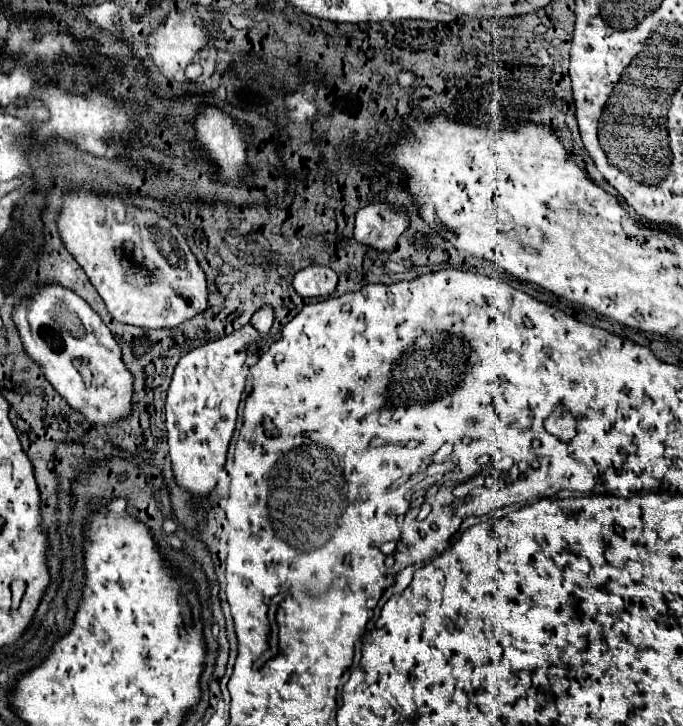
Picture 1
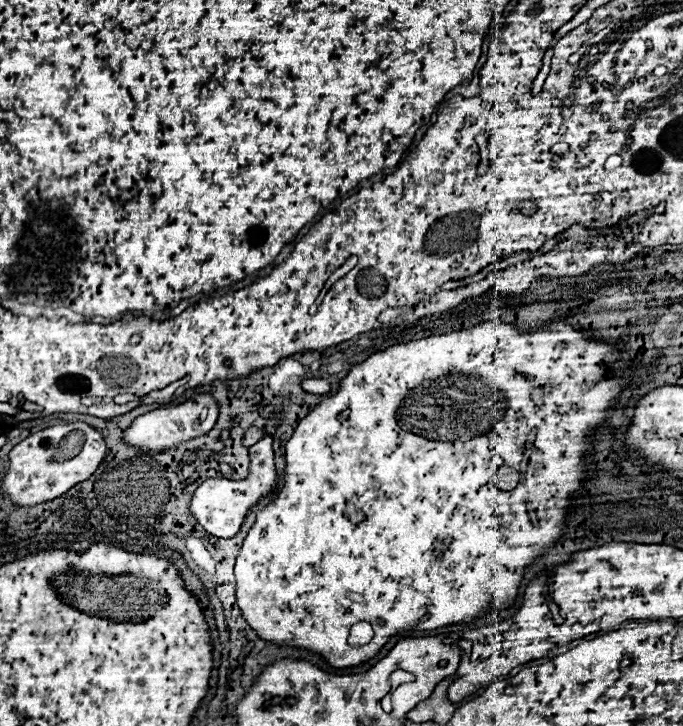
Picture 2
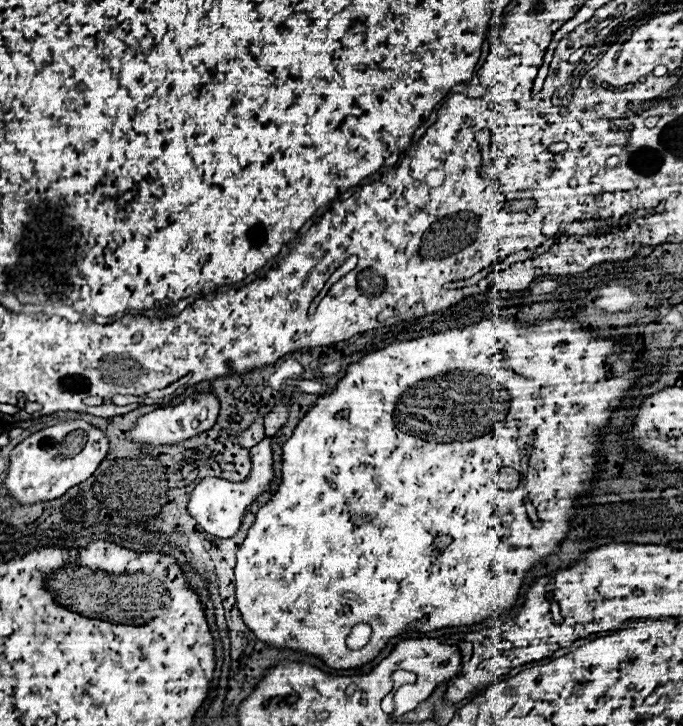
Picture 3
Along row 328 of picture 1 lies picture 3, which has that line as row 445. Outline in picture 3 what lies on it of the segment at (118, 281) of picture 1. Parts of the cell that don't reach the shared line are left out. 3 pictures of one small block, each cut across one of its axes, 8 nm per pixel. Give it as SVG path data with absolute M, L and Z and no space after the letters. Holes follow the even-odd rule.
M212 392L192 394L184 402L176 404L176 406L158 408L158 410L138 418L134 430L130 430L130 438L134 442L144 442L144 444L152 444L152 446L176 444L180 440L186 440L186 438L192 438L192 436L196 436L200 432L210 430L214 426L214 422L216 422L218 410L220 410L220 402L218 402L218 398Z

